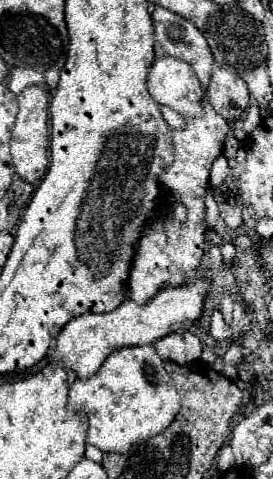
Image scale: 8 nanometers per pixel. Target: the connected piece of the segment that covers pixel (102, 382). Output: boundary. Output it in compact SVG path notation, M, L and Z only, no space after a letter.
M153 345L117 349L99 373L77 377L69 385L69 411L83 409L87 413L87 441L101 451L121 451L137 439L161 433L173 421L179 405L179 391Z

